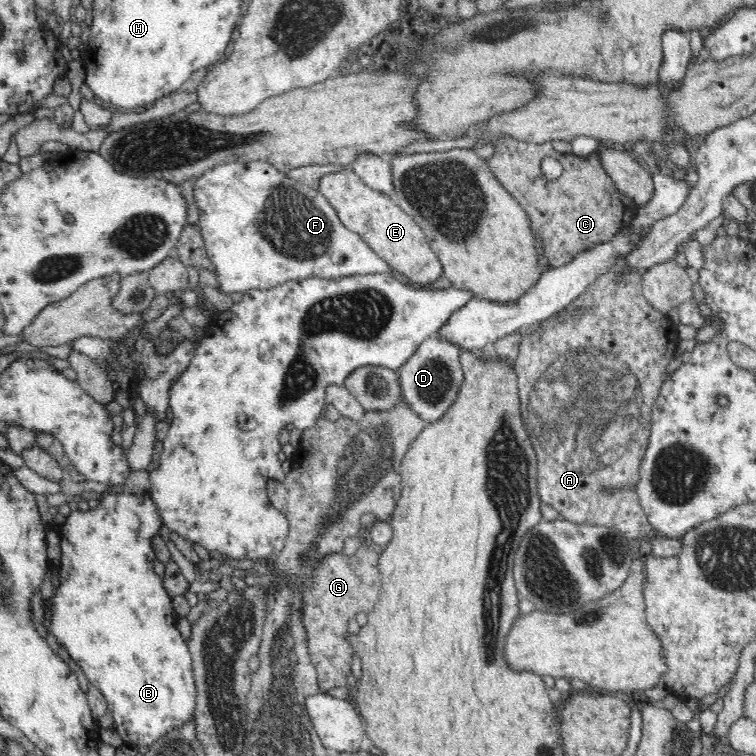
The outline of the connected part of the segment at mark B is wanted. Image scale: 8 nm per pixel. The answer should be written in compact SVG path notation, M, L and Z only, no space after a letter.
M129 491L124 493L108 493L101 500L97 508L81 511L74 506L72 507L69 517L59 529L60 546L62 550L60 568L60 590L55 594L51 602L52 608L46 608L44 605L45 614L50 610L50 616L46 616L46 626L52 634L56 634L56 640L68 651L70 657L78 663L78 666L84 674L88 676L88 681L97 689L108 704L108 712L112 713L114 719L114 730L121 736L125 743L132 743L138 746L152 746L158 744L156 740L167 735L170 730L178 728L180 724L188 722L195 714L196 690L194 690L193 661L189 646L182 639L178 628L176 627L175 609L172 606L172 598L164 588L162 577L159 577L153 571L153 562L156 560L154 549L152 549L151 538L158 534L158 529L163 522L159 515L156 503L151 499L150 494L134 494Z

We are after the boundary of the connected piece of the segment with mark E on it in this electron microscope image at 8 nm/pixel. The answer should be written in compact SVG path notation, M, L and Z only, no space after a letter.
M342 170L324 176L317 190L336 210L343 225L360 236L360 239L388 263L392 270L401 274L405 282L414 282L425 287L431 282L436 282L443 274L440 259L430 249L420 225L395 204L393 196L389 197L369 188L353 170Z

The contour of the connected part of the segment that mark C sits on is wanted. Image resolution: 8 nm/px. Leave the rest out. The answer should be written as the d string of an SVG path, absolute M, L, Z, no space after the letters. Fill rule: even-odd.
M514 137L495 143L498 146L497 152L491 158L485 160L486 164L490 171L495 174L495 178L500 182L500 185L528 214L534 233L536 233L536 236L540 236L540 248L544 249L543 260L548 260L548 264L552 267L562 266L570 262L580 252L586 251L599 243L610 241L638 214L637 202L634 202L630 196L626 196L616 187L612 178L606 173L603 164L599 161L598 152L590 154L589 158L580 158L572 152L568 154L558 152L551 141L536 144ZM548 156L558 159L558 162L561 162L562 167L564 167L562 175L557 180L548 180L541 172L540 162Z

